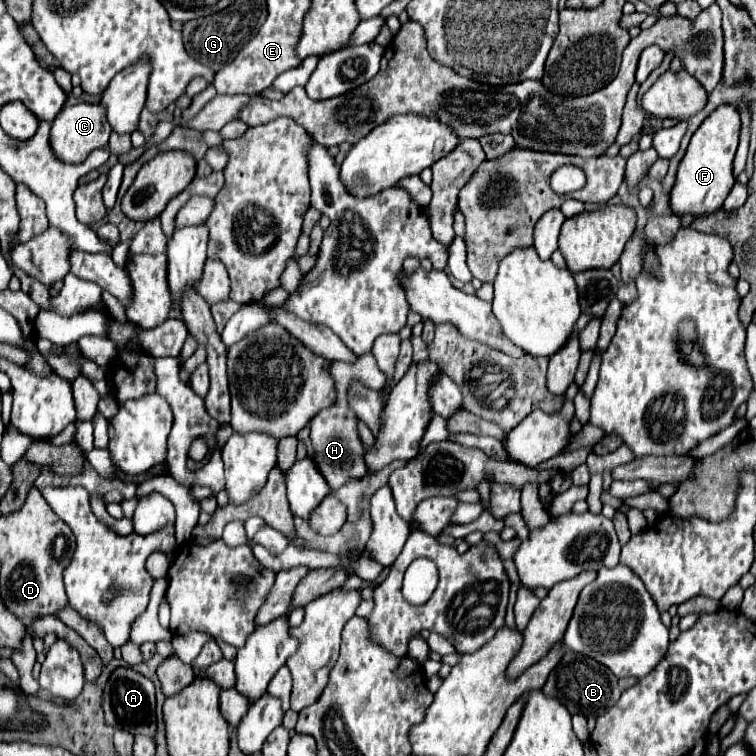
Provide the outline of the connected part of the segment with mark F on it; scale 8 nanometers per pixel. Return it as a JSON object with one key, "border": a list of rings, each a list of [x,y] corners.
{"border":[[[722,105],[704,119],[704,123],[692,135],[688,151],[678,167],[676,185],[670,193],[672,213],[676,213],[678,217],[684,213],[700,217],[714,213],[722,207],[726,195],[734,185],[732,161],[738,149],[738,137],[740,137],[740,115],[734,105]]]}

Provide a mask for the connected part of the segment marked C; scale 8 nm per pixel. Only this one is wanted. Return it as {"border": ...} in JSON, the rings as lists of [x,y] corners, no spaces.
{"border":[[[76,103],[72,107],[64,107],[60,115],[52,123],[52,137],[50,143],[54,147],[54,153],[64,163],[82,163],[90,151],[102,149],[108,145],[110,137],[110,123],[106,119],[106,107],[100,103]]]}

